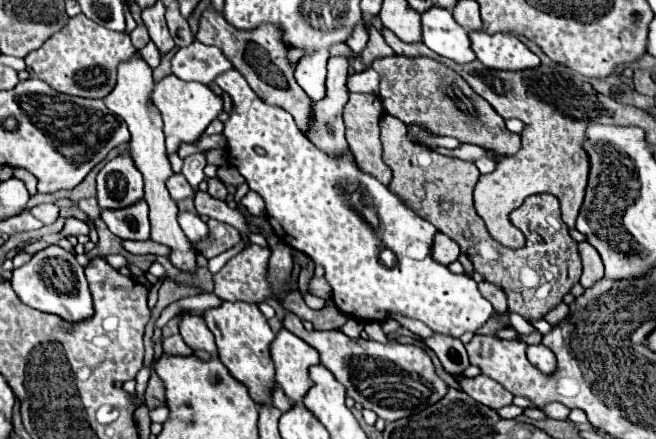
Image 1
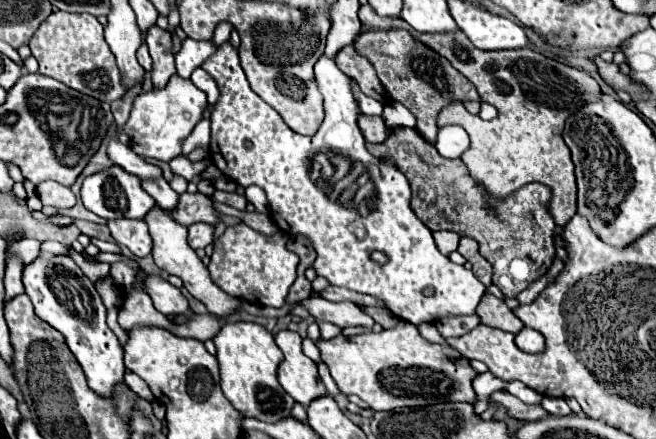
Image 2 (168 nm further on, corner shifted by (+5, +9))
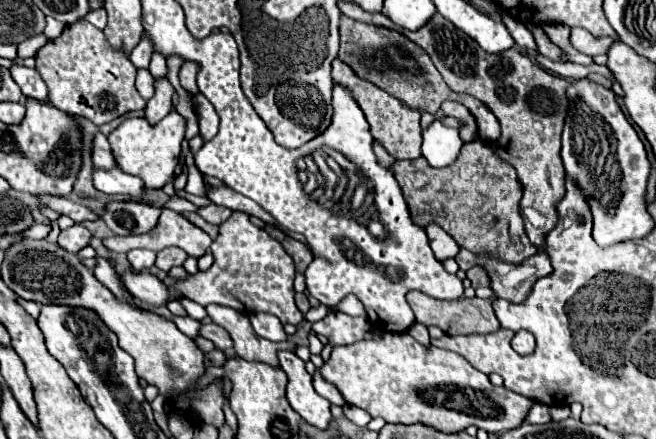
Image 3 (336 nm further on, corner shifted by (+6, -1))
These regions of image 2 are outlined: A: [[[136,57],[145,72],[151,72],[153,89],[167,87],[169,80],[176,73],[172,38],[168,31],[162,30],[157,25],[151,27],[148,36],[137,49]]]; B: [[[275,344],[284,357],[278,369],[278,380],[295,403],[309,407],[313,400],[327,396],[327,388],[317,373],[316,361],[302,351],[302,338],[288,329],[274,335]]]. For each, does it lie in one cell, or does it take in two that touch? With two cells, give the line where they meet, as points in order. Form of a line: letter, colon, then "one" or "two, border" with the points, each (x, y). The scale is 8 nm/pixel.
A: two, border (143, 41), (150, 55), (151, 71)
B: one

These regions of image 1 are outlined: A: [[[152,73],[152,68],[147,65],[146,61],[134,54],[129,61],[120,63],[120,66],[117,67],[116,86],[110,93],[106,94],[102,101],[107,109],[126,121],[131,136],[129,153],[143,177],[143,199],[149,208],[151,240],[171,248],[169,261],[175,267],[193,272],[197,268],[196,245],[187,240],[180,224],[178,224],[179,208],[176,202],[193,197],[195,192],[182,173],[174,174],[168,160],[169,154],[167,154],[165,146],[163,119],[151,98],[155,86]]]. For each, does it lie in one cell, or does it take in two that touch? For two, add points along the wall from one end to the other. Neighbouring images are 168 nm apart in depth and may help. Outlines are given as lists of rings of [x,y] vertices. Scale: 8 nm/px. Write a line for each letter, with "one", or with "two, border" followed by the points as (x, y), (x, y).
A: two, border (174, 174), (165, 182), (165, 187), (169, 192), (169, 196), (175, 202)

